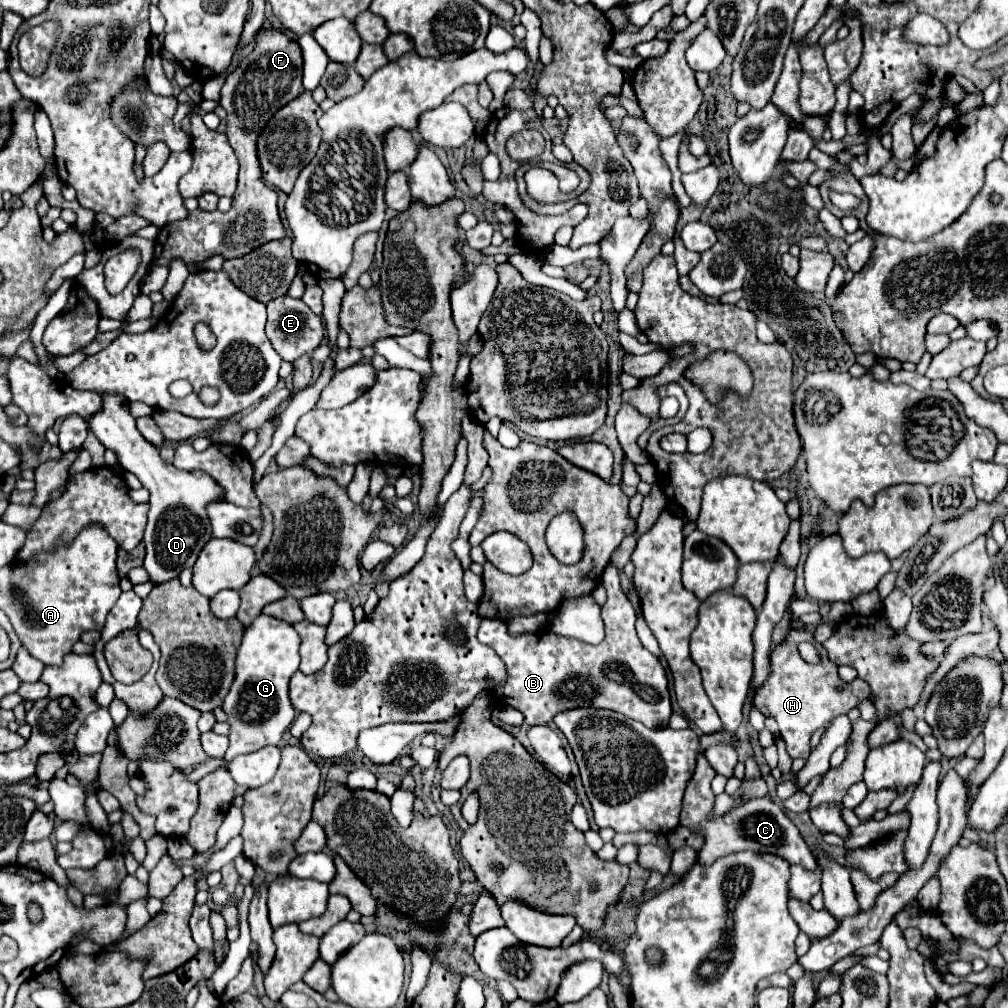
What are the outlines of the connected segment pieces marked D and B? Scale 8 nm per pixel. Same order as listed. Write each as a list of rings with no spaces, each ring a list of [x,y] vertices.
[[[102,396],[104,410],[94,414],[88,424],[96,438],[110,450],[118,454],[118,462],[124,470],[136,474],[144,488],[150,490],[150,510],[148,510],[148,526],[144,530],[144,546],[146,558],[144,568],[150,574],[154,584],[168,582],[178,578],[184,568],[192,568],[204,544],[212,538],[210,518],[206,514],[206,506],[210,502],[224,500],[224,488],[212,480],[206,472],[194,470],[184,472],[166,464],[158,448],[154,448],[136,428],[136,420],[128,412],[126,400],[122,396]]]
[[[606,568],[602,576],[602,585],[607,593],[606,604],[602,606],[602,618],[606,626],[606,638],[594,646],[586,644],[576,638],[566,638],[558,636],[552,630],[542,628],[536,634],[520,634],[520,636],[510,636],[504,630],[504,622],[496,618],[484,618],[478,630],[478,640],[482,640],[486,646],[494,648],[494,652],[504,660],[506,664],[506,682],[504,686],[498,686],[492,690],[496,692],[498,698],[506,696],[506,704],[520,710],[526,718],[526,724],[548,724],[558,712],[572,710],[572,708],[584,708],[584,706],[594,706],[594,708],[606,708],[624,714],[626,718],[634,718],[642,722],[648,728],[664,728],[668,726],[672,706],[670,706],[670,694],[668,694],[668,680],[666,672],[660,664],[660,660],[650,654],[638,640],[636,630],[634,630],[634,620],[636,612],[632,602],[622,594],[620,590],[620,578],[616,568]]]

